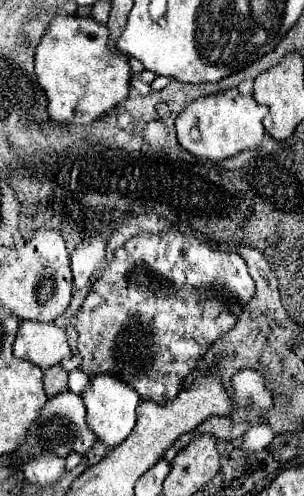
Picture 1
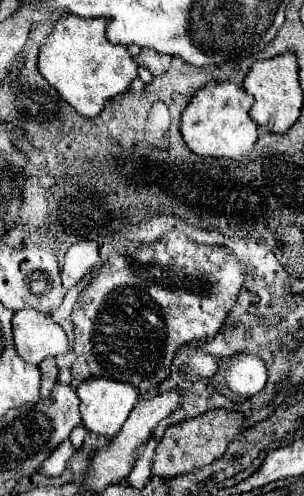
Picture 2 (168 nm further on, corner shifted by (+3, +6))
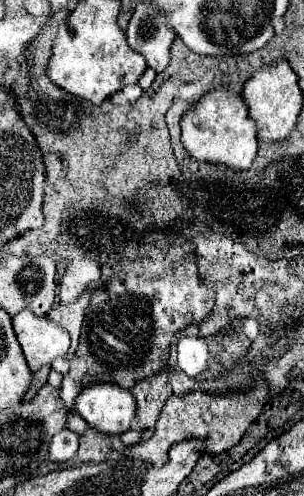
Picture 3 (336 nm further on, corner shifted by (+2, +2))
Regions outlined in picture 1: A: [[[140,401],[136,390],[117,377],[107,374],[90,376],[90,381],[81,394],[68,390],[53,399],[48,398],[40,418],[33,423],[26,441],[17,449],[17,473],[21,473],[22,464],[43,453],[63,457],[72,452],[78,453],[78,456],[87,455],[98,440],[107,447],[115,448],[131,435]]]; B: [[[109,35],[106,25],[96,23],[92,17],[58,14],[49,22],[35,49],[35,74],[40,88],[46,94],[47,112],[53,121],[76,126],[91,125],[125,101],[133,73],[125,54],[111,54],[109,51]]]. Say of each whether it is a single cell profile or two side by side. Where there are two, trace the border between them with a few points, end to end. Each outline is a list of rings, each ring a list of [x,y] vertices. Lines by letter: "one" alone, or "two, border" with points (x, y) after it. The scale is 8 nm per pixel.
A: two, border (81, 394), (84, 406), (84, 421), (98, 439)
B: one

